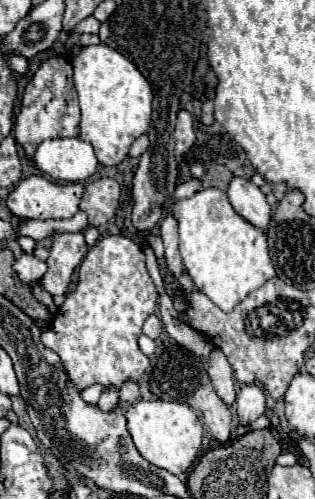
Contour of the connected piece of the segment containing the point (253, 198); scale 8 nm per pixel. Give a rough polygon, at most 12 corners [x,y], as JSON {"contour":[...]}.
{"contour":[[233,176],[229,202],[253,226],[265,230],[271,206],[247,178]]}

